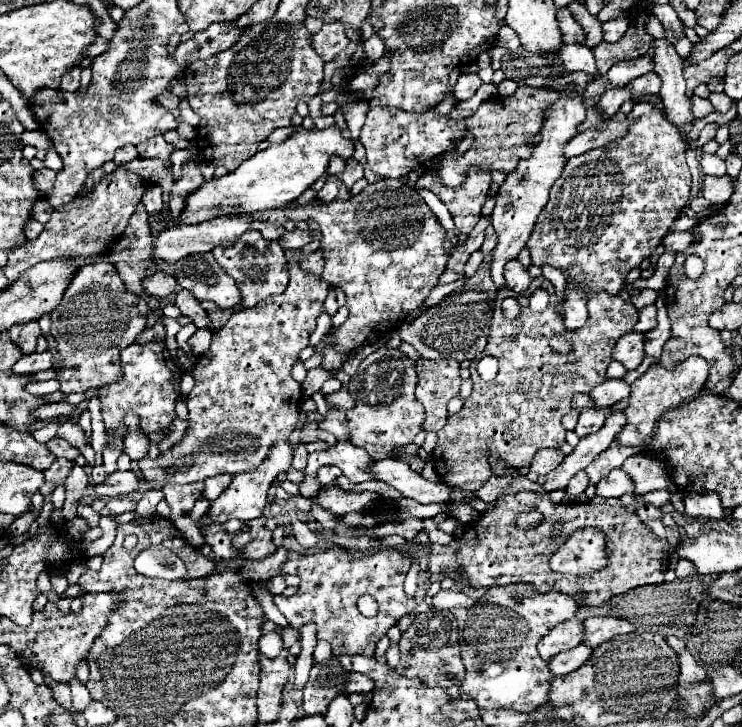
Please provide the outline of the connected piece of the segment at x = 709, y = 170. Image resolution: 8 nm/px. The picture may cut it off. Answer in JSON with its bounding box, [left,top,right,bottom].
[701,154,725,176]

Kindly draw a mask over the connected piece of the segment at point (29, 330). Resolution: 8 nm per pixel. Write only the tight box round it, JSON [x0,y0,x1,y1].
[9,322,39,354]

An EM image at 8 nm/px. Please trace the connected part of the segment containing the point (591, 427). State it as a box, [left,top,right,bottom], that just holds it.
[577,408,609,436]

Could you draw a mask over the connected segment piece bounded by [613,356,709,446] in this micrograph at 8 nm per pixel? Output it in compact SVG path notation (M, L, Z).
M689 356L675 370L665 370L659 364L651 364L649 370L631 384L631 396L627 400L623 400L621 404L613 406L613 412L623 412L627 416L627 424L617 434L615 442L625 444L625 446L645 446L649 442L649 438L653 438L655 424L663 416L663 412L673 410L673 408L689 402L695 394L699 394L699 390L703 388L705 380L709 376L707 370L709 370L707 362L699 356Z

